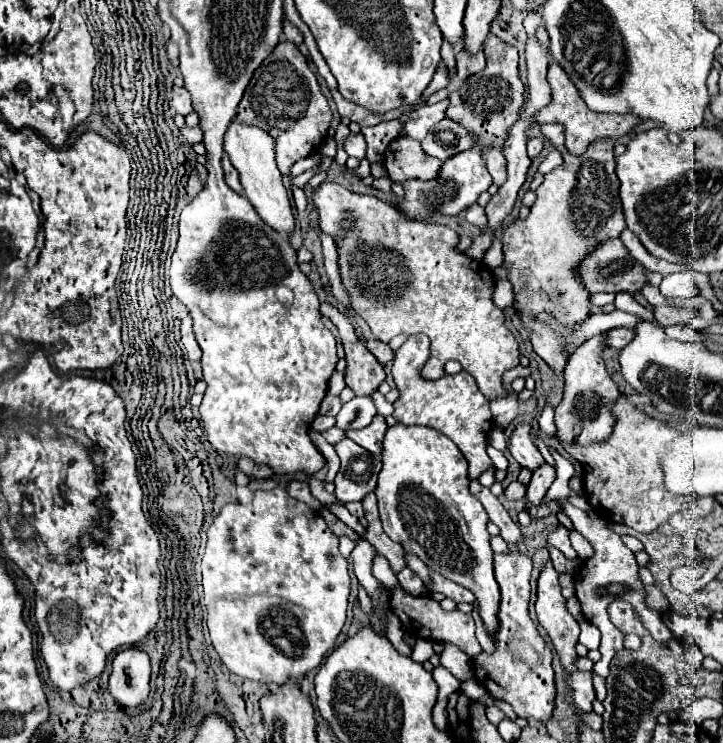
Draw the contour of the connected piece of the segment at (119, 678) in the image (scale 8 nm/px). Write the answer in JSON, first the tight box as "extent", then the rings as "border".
{"extent":[108,650,150,708],"border":[[[122,650],[112,662],[108,692],[126,708],[136,708],[150,694],[150,656],[142,650]]]}

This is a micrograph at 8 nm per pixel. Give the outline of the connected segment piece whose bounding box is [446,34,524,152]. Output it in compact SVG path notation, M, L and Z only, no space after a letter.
M488 36L484 44L486 54L486 70L480 74L470 76L462 88L452 92L448 96L450 104L446 108L446 118L456 120L474 140L478 150L486 148L502 148L510 126L518 120L520 108L524 106L522 98L522 82L518 78L518 50L506 42L502 42L498 36Z

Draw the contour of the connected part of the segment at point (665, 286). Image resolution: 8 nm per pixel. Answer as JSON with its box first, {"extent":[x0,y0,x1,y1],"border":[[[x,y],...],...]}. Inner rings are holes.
{"extent":[660,270,700,298],"border":[[[682,270],[676,274],[670,274],[662,280],[660,284],[660,292],[664,296],[678,296],[678,298],[692,298],[696,296],[700,290],[696,286],[696,282],[692,280],[690,270]]]}

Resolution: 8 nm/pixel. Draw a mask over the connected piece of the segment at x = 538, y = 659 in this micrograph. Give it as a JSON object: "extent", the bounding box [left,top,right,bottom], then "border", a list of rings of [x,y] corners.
{"extent":[474,550,556,724],"border":[[[518,550],[510,554],[494,554],[494,576],[500,586],[498,630],[494,632],[494,652],[478,654],[474,664],[474,676],[486,686],[486,690],[500,700],[506,700],[514,712],[530,724],[546,724],[554,712],[556,684],[552,670],[552,650],[538,634],[528,614],[530,602],[530,572],[532,560]]]}

